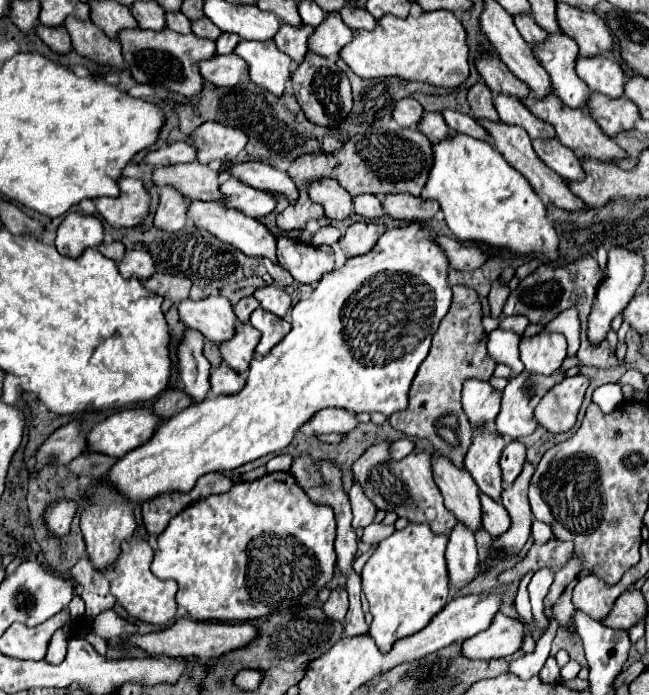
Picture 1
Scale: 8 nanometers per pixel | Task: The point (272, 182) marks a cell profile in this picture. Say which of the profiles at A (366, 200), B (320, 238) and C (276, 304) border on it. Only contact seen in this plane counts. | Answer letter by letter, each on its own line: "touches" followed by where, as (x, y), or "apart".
A: apart
B: apart
C: apart

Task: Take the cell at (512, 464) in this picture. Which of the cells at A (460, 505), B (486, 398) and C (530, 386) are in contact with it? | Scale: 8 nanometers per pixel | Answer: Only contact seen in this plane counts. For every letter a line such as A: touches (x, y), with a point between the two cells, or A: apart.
A: apart
B: apart
C: touches (514, 440)

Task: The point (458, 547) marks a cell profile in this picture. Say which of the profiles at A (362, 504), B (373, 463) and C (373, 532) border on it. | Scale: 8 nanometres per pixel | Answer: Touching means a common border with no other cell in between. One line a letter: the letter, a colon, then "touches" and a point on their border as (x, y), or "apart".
A: apart
B: touches (453, 527)
C: apart

